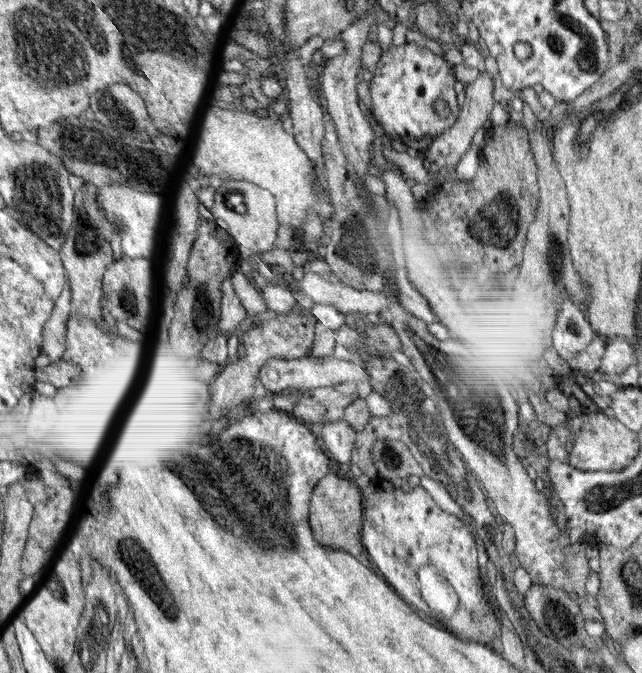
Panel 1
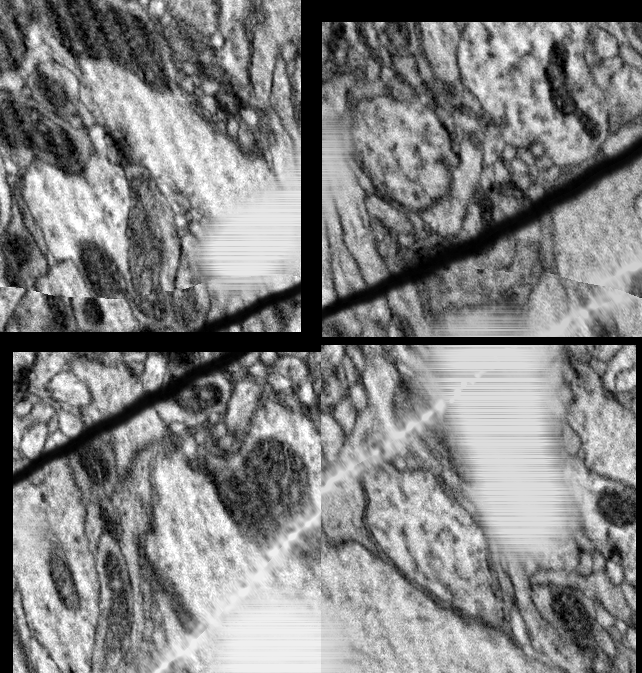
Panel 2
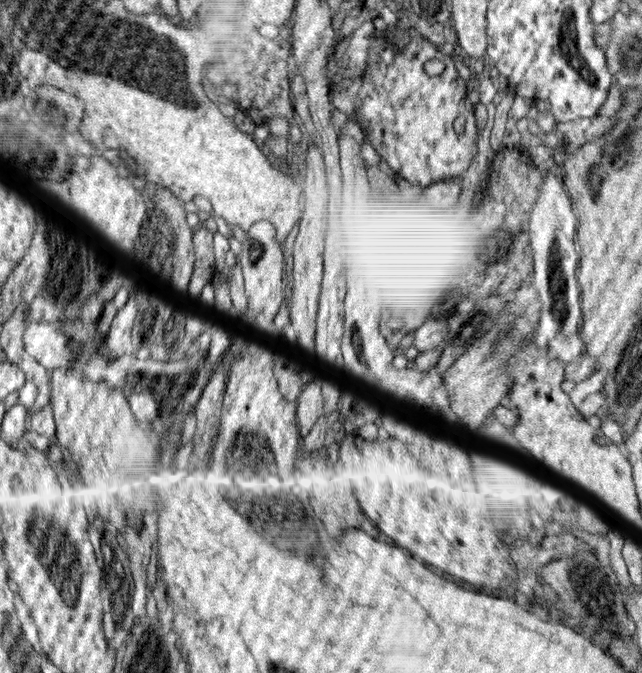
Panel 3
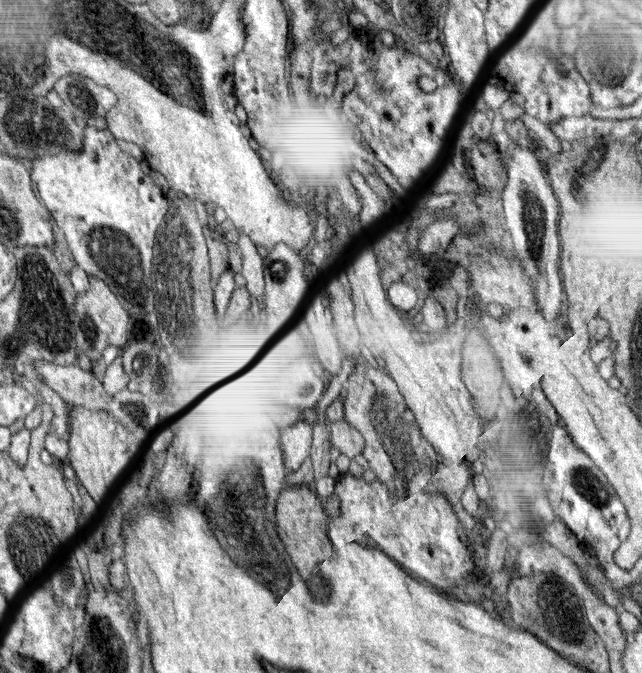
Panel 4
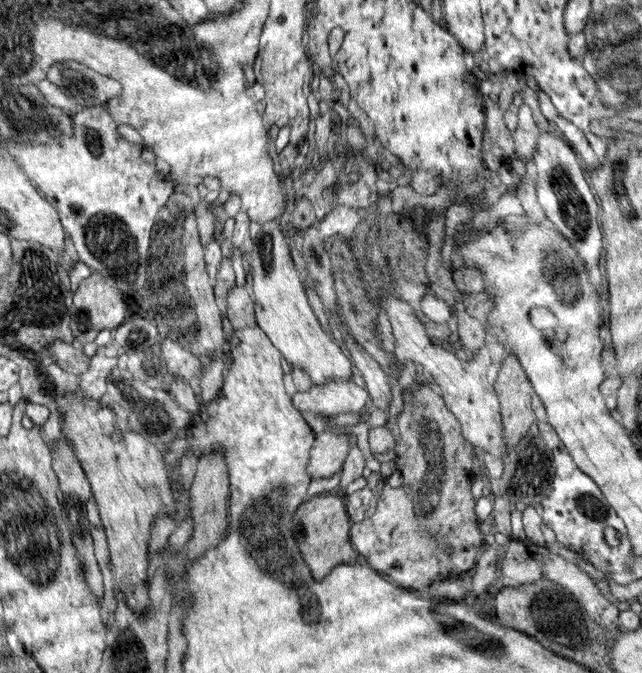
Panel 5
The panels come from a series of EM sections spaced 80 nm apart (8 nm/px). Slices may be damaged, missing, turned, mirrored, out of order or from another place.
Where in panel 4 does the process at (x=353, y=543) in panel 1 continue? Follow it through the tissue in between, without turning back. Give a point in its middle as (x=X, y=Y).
(x=303, y=523)

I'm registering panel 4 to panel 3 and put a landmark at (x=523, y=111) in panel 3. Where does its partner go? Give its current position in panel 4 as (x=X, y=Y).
(x=495, y=104)

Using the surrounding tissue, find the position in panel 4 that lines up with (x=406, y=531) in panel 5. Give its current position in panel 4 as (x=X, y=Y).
(x=406, y=514)

